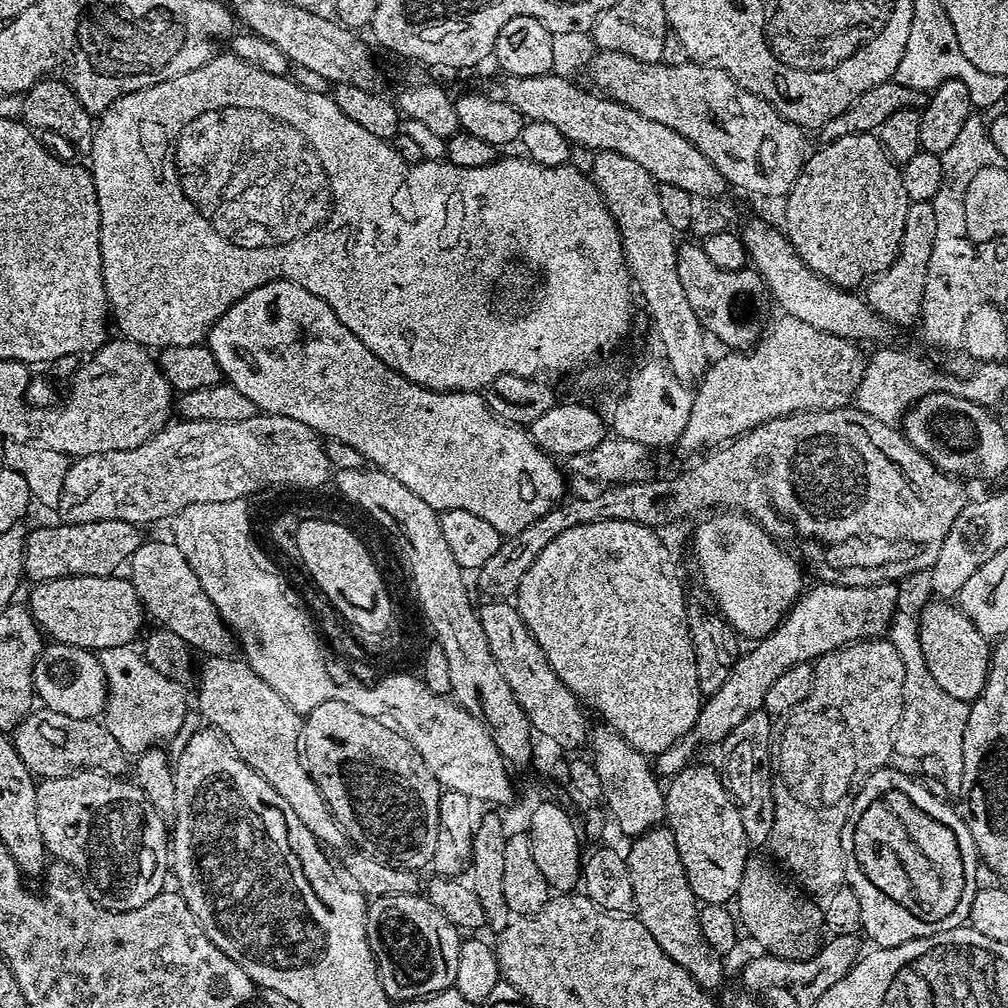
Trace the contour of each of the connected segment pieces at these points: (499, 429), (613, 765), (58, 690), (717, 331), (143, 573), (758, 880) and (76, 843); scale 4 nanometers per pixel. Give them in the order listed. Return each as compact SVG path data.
M275 280L266 286L258 286L250 290L250 294L238 298L238 302L234 302L234 306L230 306L230 310L226 310L226 314L222 314L222 318L214 322L206 337L206 347L214 354L220 367L221 377L232 384L234 390L246 394L246 398L250 398L250 402L254 402L254 406L261 413L294 418L294 422L302 422L302 426L310 426L310 430L320 433L321 437L346 442L346 446L354 446L354 450L358 450L358 454L364 457L371 467L380 468L386 474L398 478L398 482L402 482L406 490L414 490L414 494L418 494L418 498L422 498L426 506L435 508L437 513L446 510L470 510L470 514L478 514L478 518L490 522L490 526L494 526L494 530L498 530L501 537L505 538L525 530L526 526L537 522L538 518L542 518L565 499L565 473L562 468L560 473L560 468L556 465L559 463L549 453L543 452L523 427L509 424L507 420L501 420L499 416L493 414L480 392L439 392L410 382L405 376L386 366L382 358L378 358L366 346L362 346L360 339L350 330L346 330L338 314L334 314L334 310L330 310L330 306L322 302L322 298L310 294L310 290L294 282Z
M600 726L597 732L595 729L590 740L591 746L591 759L598 770L604 800L606 805L608 804L607 815L610 814L616 819L617 826L628 835L628 838L641 836L642 833L657 827L664 820L665 789L654 773L649 757L634 750L634 746L630 746L624 738L607 726Z
M55 642L49 643L36 659L32 686L43 707L49 708L51 712L66 714L70 718L91 720L99 717L104 710L104 701L108 698L108 683L99 655L87 648Z
M681 243L676 249L678 279L686 293L690 310L698 314L698 322L709 337L717 336L728 350L747 350L760 339L760 307L766 301L764 280L755 268L745 266L738 270L722 270L706 258L699 243Z
M145 539L138 550L134 550L130 561L130 579L140 603L149 617L156 619L161 628L170 630L182 638L188 647L208 656L223 656L233 647L234 637L218 614L214 602L202 590L194 570L182 558L182 550L171 539Z
M749 855L743 867L741 885L736 892L739 923L743 931L745 928L761 947L761 951L782 959L806 960L817 953L824 938L819 903L788 881L782 872L780 874L769 857L766 859L760 855Z
M81 770L71 772L68 776L49 776L41 779L36 786L36 797L38 798L38 830L42 830L42 842L47 855L55 858L59 863L69 864L71 868L84 880L84 888L90 894L90 898L96 903L97 908L105 908L111 912L129 912L138 910L138 906L146 906L158 893L165 891L164 879L170 876L170 828L157 810L146 798L146 794L140 789L136 782L128 778L110 776L99 770Z

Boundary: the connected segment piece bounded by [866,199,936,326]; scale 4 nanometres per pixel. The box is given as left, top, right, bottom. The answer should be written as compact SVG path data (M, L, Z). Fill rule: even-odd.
M913 199L906 210L906 224L902 234L902 246L898 250L896 261L867 285L866 299L880 317L893 326L910 326L910 318L920 316L918 296L924 296L921 290L922 272L928 272L926 256L932 253L930 234L936 234L936 215L934 206L927 199Z

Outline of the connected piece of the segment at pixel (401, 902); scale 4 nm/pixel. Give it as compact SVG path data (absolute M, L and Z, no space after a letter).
M423 895L375 897L366 908L366 938L376 960L376 977L382 982L382 990L386 990L389 1000L417 1000L445 992L455 985L461 933Z

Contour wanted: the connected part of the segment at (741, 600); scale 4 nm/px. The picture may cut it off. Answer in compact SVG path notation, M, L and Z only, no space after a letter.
M720 510L709 516L712 517L702 521L692 536L692 552L696 555L696 568L700 571L700 580L704 583L705 590L712 595L711 603L728 625L741 637L749 636L749 641L759 642L780 625L788 609L800 599L801 565L799 563L796 565L768 537L769 529L752 517L735 510Z

